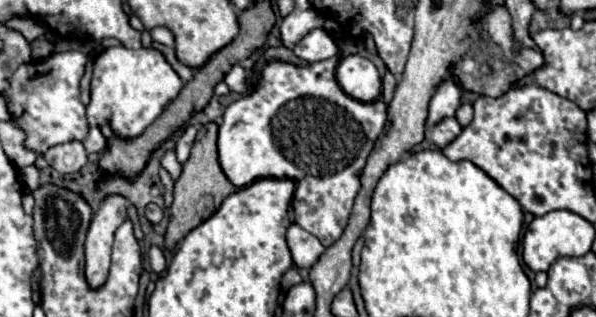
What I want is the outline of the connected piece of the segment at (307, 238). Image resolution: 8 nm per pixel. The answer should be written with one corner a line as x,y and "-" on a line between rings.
297,224
289,226
287,244
295,266
299,268
311,268
317,262
317,258
325,252
325,246
319,242
319,238

